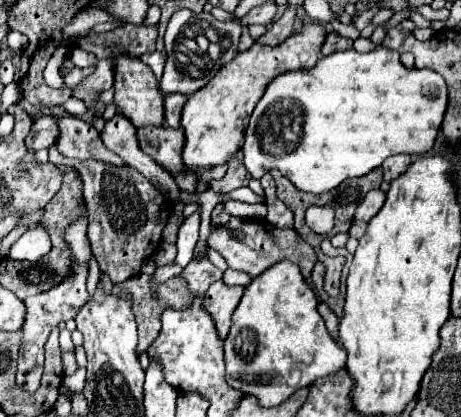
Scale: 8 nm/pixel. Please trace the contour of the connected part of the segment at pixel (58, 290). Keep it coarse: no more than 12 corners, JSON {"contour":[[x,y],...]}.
{"contour":[[88,217],[66,229],[74,275],[26,297],[16,385],[40,385],[50,331],[88,303]]}

